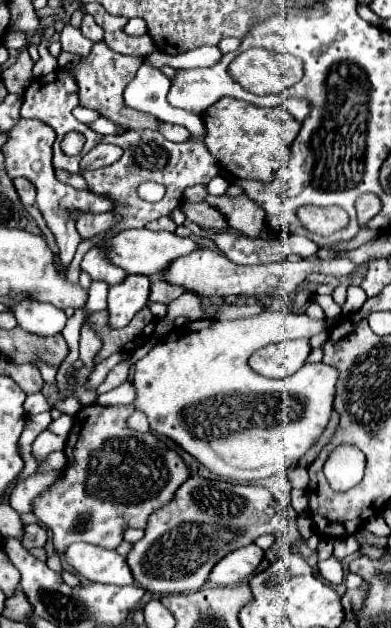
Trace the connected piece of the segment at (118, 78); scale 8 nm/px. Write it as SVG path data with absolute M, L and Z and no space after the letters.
M97 42L93 44L93 50L89 52L89 56L81 58L79 64L71 70L71 74L77 80L79 86L79 102L81 106L87 108L95 108L99 110L105 118L123 124L127 130L141 130L141 128L157 128L157 120L151 114L143 114L137 110L129 110L123 104L123 90L125 86L133 80L137 72L137 56L123 56L119 52L113 52L105 42Z

